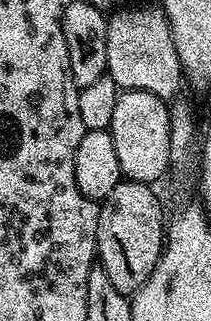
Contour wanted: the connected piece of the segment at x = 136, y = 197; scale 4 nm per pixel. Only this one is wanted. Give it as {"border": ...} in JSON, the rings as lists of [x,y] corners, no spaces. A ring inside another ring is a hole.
{"border":[[[123,181],[108,193],[108,197],[101,200],[98,209],[98,249],[97,262],[108,273],[112,285],[120,289],[120,293],[133,296],[134,292],[146,284],[152,269],[158,264],[164,246],[164,215],[162,219],[162,203],[158,200],[155,188],[149,183],[132,183]]]}

